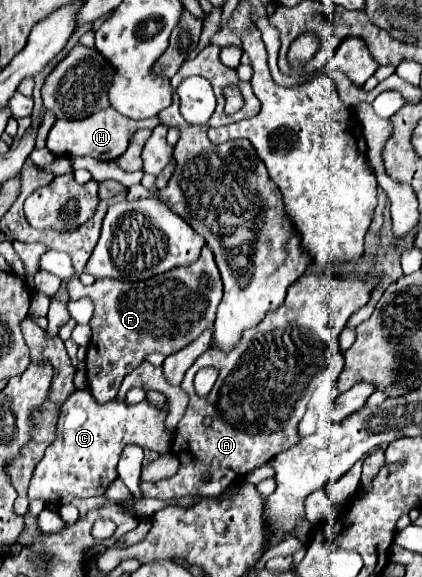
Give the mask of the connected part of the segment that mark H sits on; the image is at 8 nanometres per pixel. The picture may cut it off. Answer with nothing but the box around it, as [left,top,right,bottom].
[46,106,160,162]

